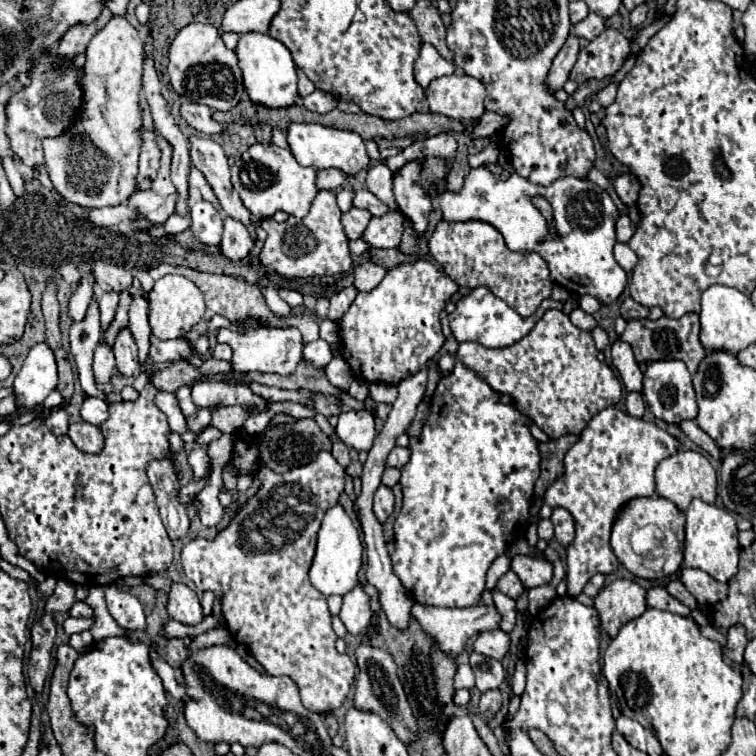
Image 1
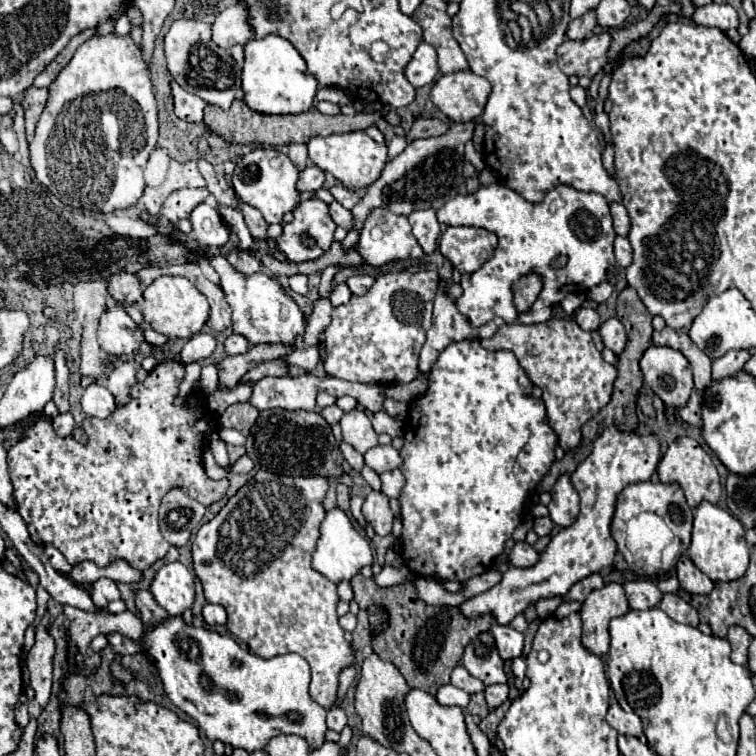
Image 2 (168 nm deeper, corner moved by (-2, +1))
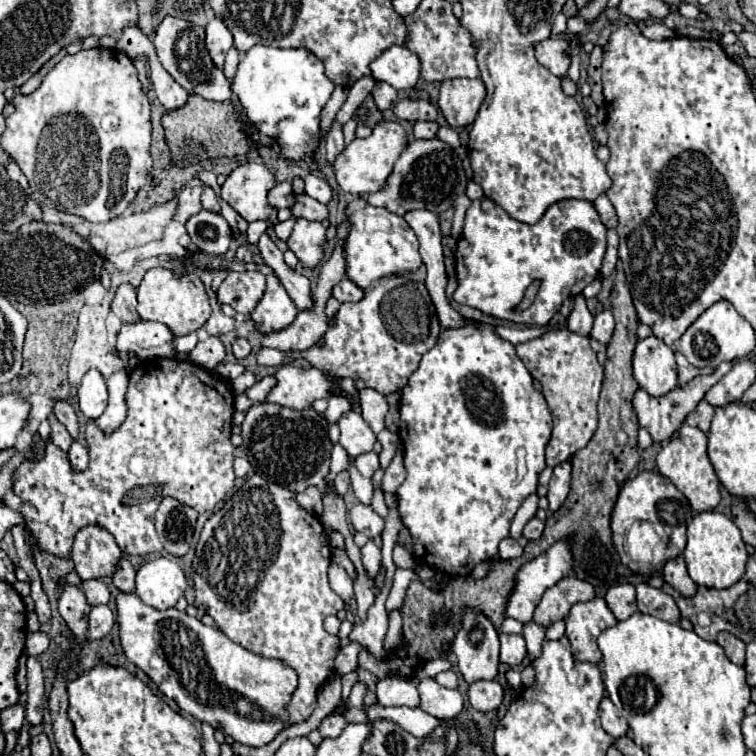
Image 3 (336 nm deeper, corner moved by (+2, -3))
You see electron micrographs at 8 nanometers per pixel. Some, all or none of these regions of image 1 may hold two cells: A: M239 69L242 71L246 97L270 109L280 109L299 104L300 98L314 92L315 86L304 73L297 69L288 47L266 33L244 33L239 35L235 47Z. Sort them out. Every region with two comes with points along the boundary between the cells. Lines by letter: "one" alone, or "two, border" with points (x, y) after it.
A: two, border (297, 69), (297, 90), (301, 97)

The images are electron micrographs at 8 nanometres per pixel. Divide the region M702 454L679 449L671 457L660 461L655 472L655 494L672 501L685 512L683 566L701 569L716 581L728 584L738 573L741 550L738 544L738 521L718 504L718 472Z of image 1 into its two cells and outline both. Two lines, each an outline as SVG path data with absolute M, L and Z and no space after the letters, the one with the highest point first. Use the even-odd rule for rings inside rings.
M679 449L671 457L660 461L655 472L655 494L672 501L682 512L685 512L694 498L702 499L706 503L718 503L718 472L702 454Z
M694 498L685 510L683 566L701 569L716 581L728 584L728 581L738 573L741 547L738 544L737 522L731 512L722 505Z

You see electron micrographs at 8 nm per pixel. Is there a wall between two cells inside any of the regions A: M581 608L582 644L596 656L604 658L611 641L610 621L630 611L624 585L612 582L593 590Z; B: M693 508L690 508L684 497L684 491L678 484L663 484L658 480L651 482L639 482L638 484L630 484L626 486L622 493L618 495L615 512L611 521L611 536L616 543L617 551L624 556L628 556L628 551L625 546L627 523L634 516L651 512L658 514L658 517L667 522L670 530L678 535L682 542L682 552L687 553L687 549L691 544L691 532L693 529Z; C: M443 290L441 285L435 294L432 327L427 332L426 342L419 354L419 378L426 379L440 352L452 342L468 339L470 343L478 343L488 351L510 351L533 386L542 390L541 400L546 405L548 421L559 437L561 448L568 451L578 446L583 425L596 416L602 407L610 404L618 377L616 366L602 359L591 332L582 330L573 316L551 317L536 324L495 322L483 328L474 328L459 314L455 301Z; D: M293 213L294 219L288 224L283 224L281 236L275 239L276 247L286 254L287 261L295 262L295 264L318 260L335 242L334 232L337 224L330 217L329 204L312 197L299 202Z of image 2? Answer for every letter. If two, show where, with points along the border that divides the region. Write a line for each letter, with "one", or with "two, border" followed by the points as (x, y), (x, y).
A: one
B: one
C: two, border (499, 324), (495, 332), (490, 336), (471, 335), (467, 338)
D: one

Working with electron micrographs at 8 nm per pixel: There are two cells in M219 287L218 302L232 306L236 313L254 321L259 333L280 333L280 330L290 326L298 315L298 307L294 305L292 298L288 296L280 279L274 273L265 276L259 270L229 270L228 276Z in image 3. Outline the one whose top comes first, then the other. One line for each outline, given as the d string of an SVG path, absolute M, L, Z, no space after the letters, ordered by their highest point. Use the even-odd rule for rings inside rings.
M229 270L217 290L218 302L232 306L236 313L250 319L254 307L262 299L266 285L266 277L259 270Z
M276 274L266 277L266 290L250 315L259 333L280 333L290 326L298 315L298 307L288 296Z

